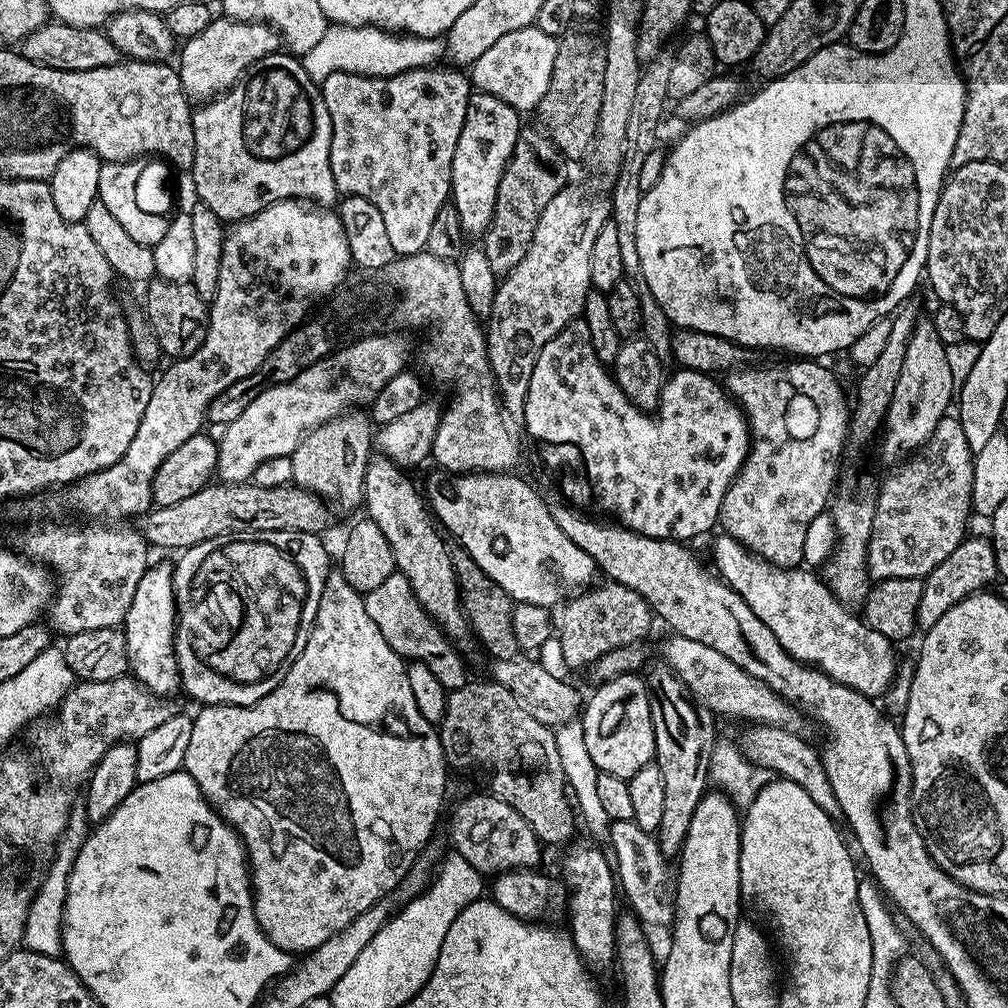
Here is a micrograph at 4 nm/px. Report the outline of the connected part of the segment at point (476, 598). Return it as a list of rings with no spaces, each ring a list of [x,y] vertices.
[[[456,546],[451,549],[452,565],[456,575],[456,585],[460,588],[460,608],[464,611],[464,616],[468,620],[471,635],[476,635],[476,640],[491,655],[493,661],[498,659],[514,658],[518,652],[518,647],[514,638],[514,630],[511,629],[511,614],[514,602],[490,578],[466,549]]]

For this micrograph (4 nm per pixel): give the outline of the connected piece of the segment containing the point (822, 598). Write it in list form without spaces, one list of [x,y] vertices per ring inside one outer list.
[[[720,534],[720,537],[712,544],[712,560],[716,563],[715,571],[725,584],[729,584],[740,595],[742,602],[770,626],[770,634],[778,638],[782,650],[786,650],[788,656],[799,660],[801,664],[807,664],[819,668],[830,679],[839,684],[845,684],[869,698],[883,697],[892,680],[896,676],[898,657],[894,649],[893,641],[886,639],[878,630],[869,628],[863,619],[855,611],[844,607],[838,602],[824,581],[815,571],[804,566],[794,568],[778,568],[773,564],[755,556],[748,548],[743,548],[733,536]]]

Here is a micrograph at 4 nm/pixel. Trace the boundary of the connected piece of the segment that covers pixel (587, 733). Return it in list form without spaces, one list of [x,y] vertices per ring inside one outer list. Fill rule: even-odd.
[[[627,672],[605,680],[600,689],[588,696],[579,721],[584,731],[586,751],[594,758],[594,766],[600,773],[614,774],[614,778],[627,780],[642,766],[653,763],[656,758],[654,722],[650,718],[650,702],[645,677]]]

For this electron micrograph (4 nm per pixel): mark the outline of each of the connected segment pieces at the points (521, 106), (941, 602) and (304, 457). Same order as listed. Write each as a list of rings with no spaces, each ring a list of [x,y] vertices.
[[[537,28],[514,30],[514,34],[506,34],[482,58],[470,65],[470,83],[477,92],[494,94],[494,98],[502,98],[521,114],[539,109],[542,98],[548,93],[548,87],[554,74],[554,58],[558,58],[557,37],[542,34]]]
[[[969,535],[943,562],[938,562],[929,576],[923,577],[922,600],[918,602],[916,615],[917,629],[927,630],[950,610],[950,606],[958,606],[962,598],[971,592],[978,592],[989,587],[992,579],[997,579],[996,556],[992,553],[992,541],[980,536]]]
[[[349,410],[308,432],[293,450],[292,484],[320,497],[329,505],[360,508],[364,475],[374,452],[374,425],[364,410]]]

